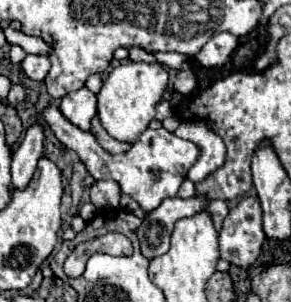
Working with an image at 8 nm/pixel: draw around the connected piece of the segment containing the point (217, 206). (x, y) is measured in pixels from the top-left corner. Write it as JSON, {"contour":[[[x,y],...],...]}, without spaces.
{"contour":[[[212,201],[212,203],[208,205],[208,211],[210,211],[212,219],[214,219],[216,231],[220,231],[220,229],[222,229],[222,223],[224,223],[224,219],[226,219],[226,215],[228,215],[228,205],[226,205],[224,201]]]}

